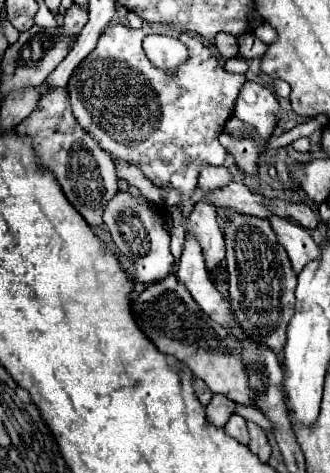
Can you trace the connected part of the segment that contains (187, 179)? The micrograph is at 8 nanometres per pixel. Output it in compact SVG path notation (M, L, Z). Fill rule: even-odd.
M123 25L107 27L95 47L95 51L75 69L75 73L69 79L69 97L73 105L73 113L79 119L81 127L99 143L101 149L105 149L111 157L123 159L137 169L157 187L171 187L179 193L179 211L183 215L185 227L189 225L189 215L193 211L193 201L191 195L197 189L197 169L187 169L189 161L195 159L197 165L201 163L213 163L221 165L225 161L225 147L219 143L219 133L225 129L227 119L235 111L235 99L239 97L239 91L245 83L245 75L237 73L225 73L217 57L213 55L211 47L193 35L179 33L171 27L141 27L141 29L131 29ZM149 33L165 33L171 37L177 37L183 41L189 49L189 59L179 67L175 77L167 77L163 71L155 69L143 47L141 41Z

